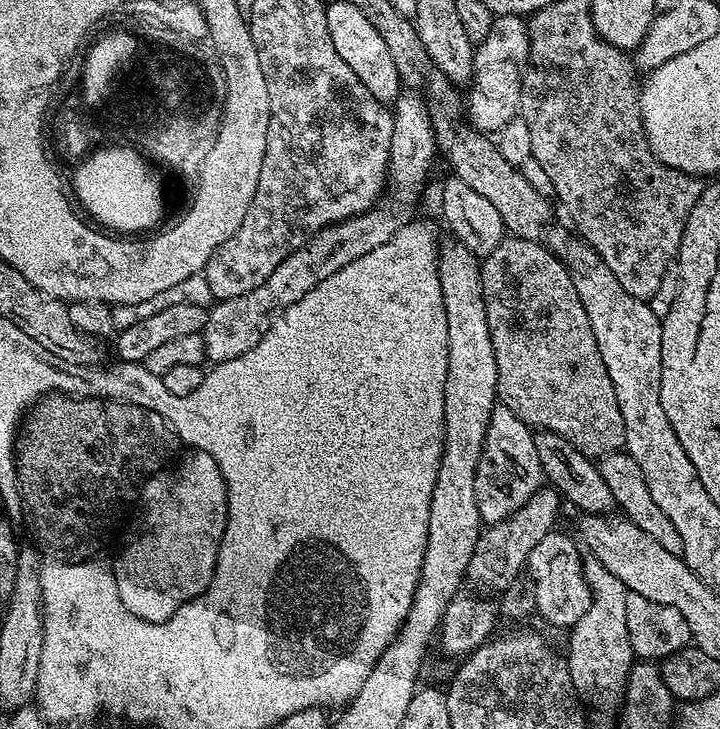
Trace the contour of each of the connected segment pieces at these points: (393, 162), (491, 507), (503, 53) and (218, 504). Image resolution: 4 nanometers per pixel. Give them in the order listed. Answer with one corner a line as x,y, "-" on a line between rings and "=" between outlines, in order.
404,90
397,100
394,101
394,115
392,118
392,148
388,151
388,178
387,192
381,195
378,203
369,208
368,211
351,216
349,220
341,220
338,224
328,224
322,230
318,230
310,240
302,246
295,248
282,262
278,262
278,267
262,286
254,286
246,294
238,294
238,298
222,300
211,305
208,313
208,321
202,333
204,337
204,354
213,365
225,364
258,346
270,330
270,326
275,322
276,317
281,316
302,294
310,294
318,282
326,282
330,274
338,274
342,266
350,266
357,258
362,258
362,254
370,254
378,246
385,242
390,242
394,234
402,225
410,223
417,215
416,203
420,200
420,195
424,192
424,183
428,180
428,171
432,168
432,159
437,159
438,149
436,147
436,135
432,133
432,123
428,117
428,104
424,101
423,95
416,90
=
497,403
486,426
486,438
474,478
474,494
478,502
478,514
485,525
497,524
522,506
542,486
542,473
535,453
533,429
529,428
514,410
=
496,16
490,26
490,34
478,45
472,53
472,78
466,92
466,120
472,128
483,134
499,133
506,122
510,122
520,110
520,91
524,81
524,70
528,67
528,20
522,16
=
193,451
188,455
192,456
186,457
177,468
169,467
167,470
161,470
151,480
144,481
142,489
142,500
144,496
144,529
125,546
124,553
117,558
116,564
114,563
118,598
122,598
122,606
126,606
126,610
130,610
130,614
134,614
140,620
146,622
154,622
155,624
166,622
183,604
198,598
206,590
206,586
210,586
210,578
216,569
216,559
222,542
222,534
226,530
226,518
230,515
230,490
222,478
222,470
218,470
218,462
214,462
214,458
210,458
210,454
205,452

